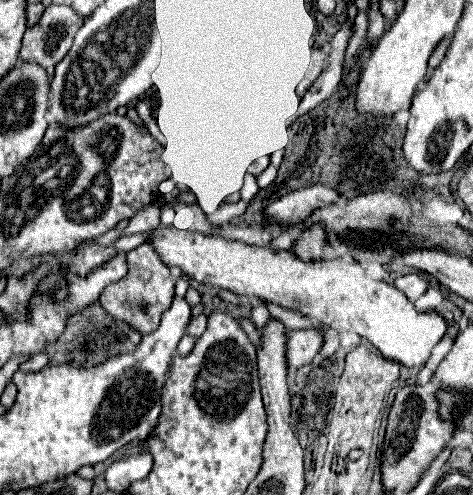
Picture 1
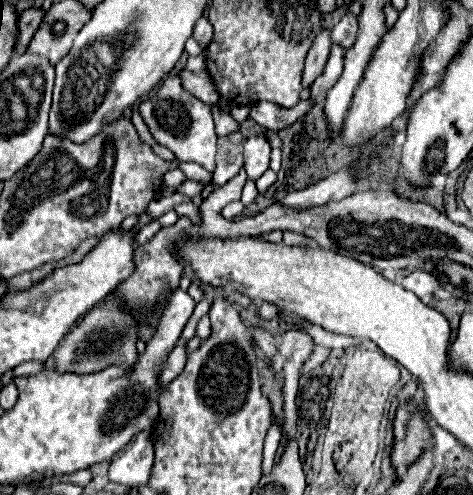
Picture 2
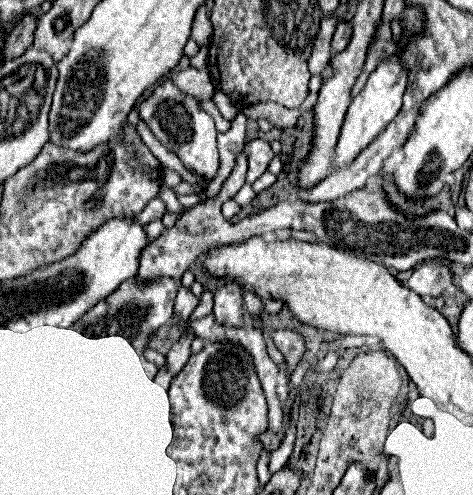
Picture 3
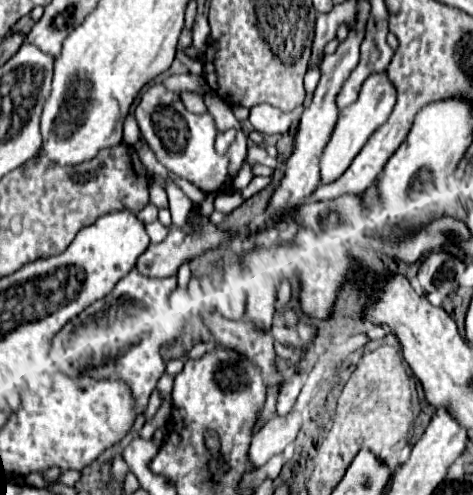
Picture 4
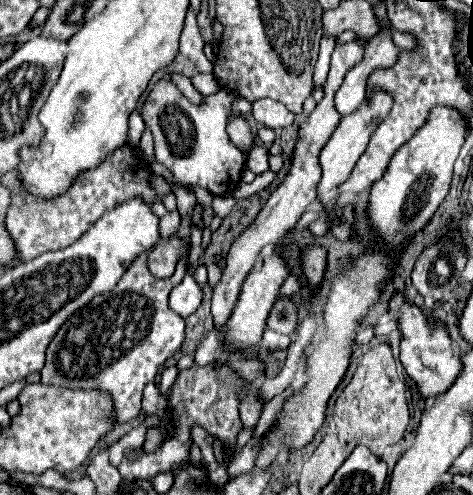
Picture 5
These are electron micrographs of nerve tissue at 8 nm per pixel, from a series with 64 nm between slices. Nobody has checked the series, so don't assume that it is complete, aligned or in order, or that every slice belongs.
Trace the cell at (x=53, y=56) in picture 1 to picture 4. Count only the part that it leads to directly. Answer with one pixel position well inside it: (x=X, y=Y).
(x=65, y=13)

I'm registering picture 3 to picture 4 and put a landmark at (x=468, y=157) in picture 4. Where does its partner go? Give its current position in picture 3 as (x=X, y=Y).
(x=472, y=153)

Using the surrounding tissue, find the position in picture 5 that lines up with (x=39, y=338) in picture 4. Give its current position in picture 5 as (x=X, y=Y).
(x=44, y=334)

